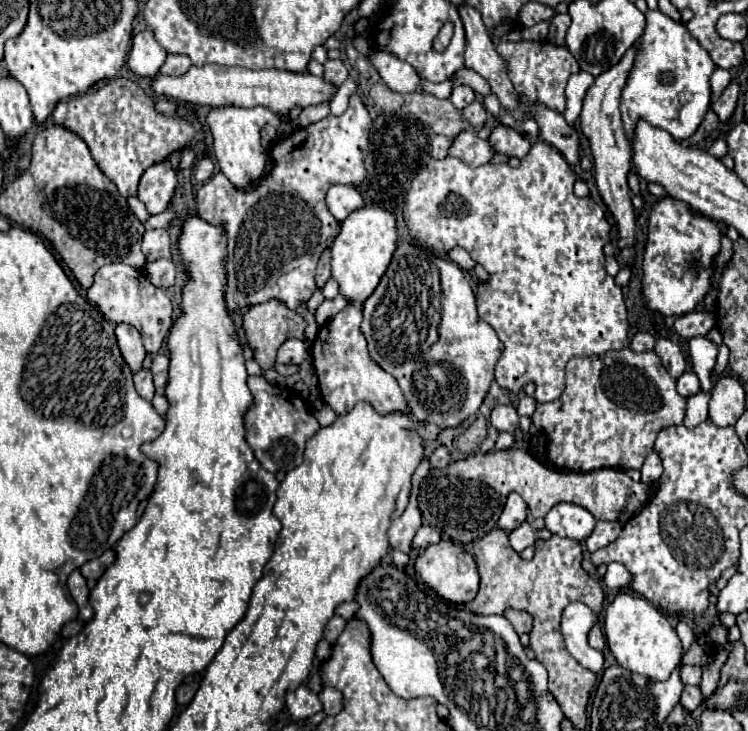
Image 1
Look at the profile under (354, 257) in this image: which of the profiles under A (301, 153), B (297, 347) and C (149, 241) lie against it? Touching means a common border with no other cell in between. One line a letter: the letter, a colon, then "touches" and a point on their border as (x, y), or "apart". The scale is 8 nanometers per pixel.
A: touches (337, 235)
B: apart
C: apart

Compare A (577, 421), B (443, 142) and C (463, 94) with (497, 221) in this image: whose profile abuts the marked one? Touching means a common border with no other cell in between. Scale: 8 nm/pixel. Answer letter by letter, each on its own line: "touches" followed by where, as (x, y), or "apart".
A: touches (567, 363)
B: touches (439, 158)
C: apart

